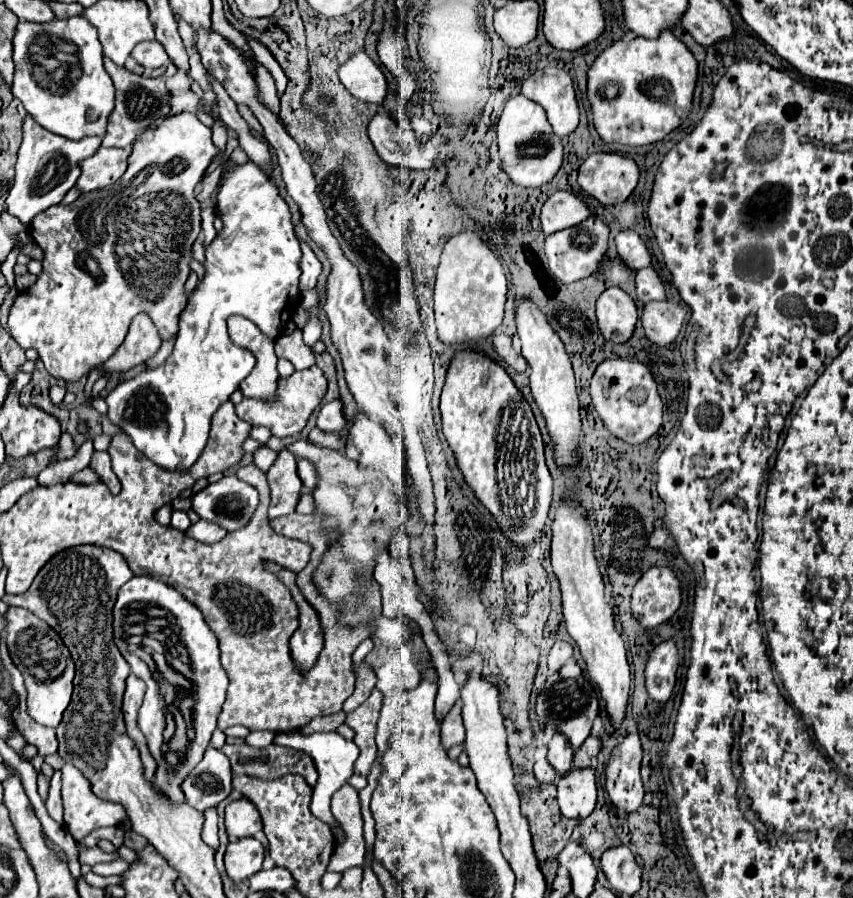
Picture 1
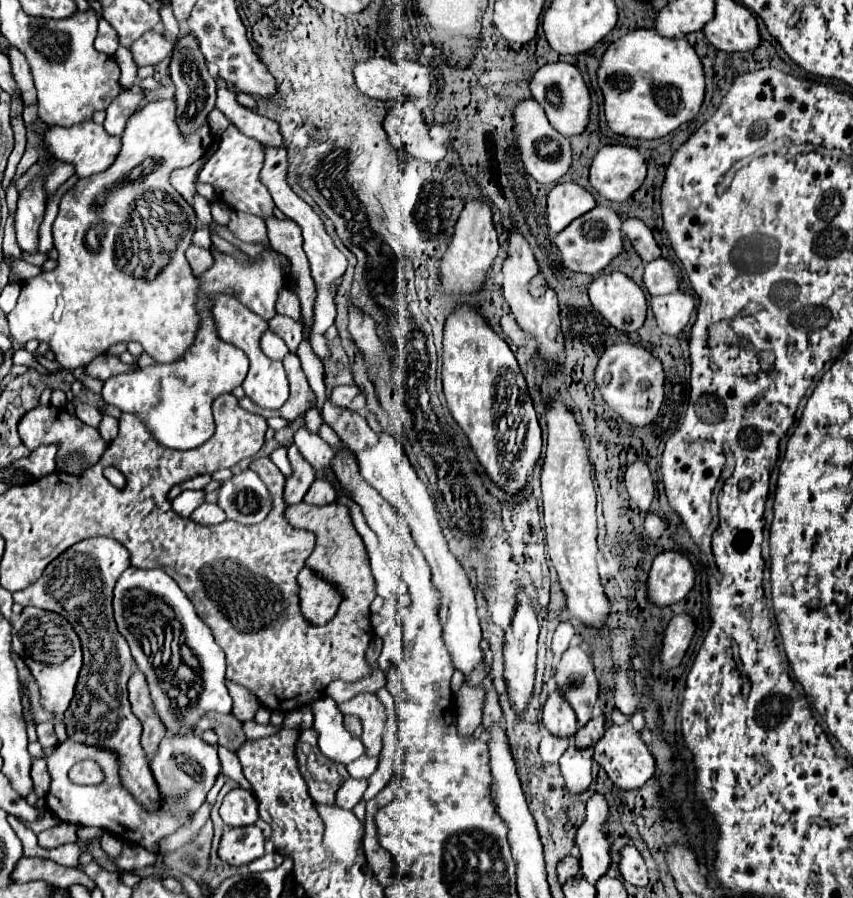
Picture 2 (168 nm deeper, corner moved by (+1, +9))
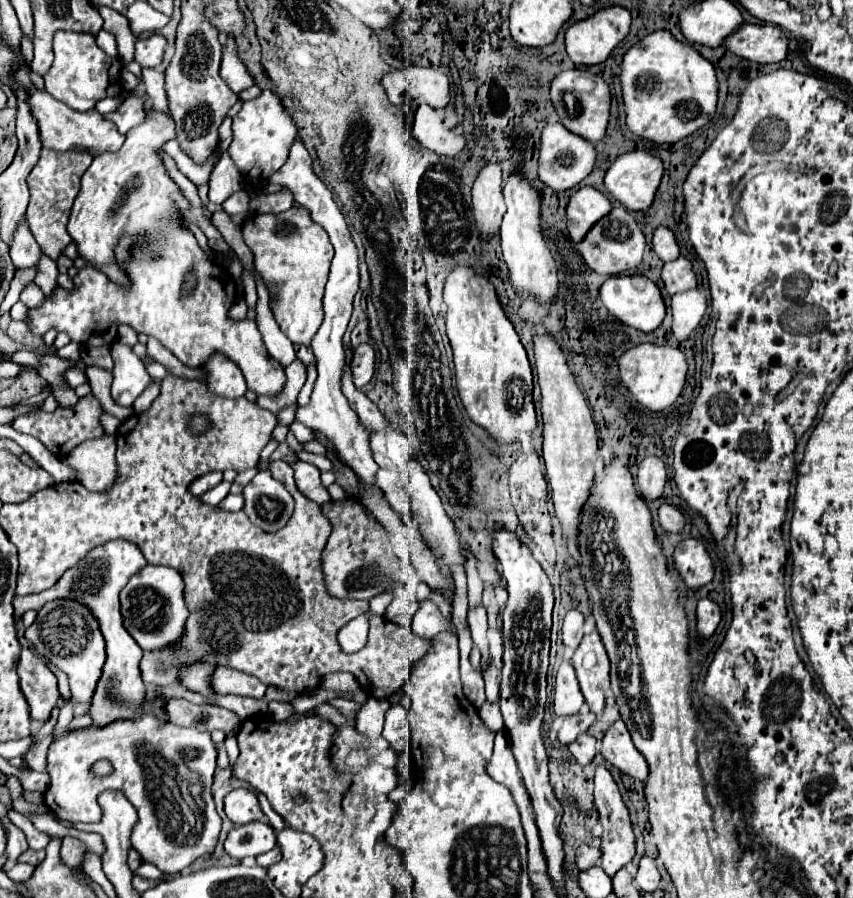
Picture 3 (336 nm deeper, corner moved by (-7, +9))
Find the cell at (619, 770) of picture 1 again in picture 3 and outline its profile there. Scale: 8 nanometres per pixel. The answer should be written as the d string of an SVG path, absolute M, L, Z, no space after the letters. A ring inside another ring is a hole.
M618 719L606 731L606 735L602 739L600 753L610 765L618 767L624 775L630 775L630 777L640 779L640 781L648 779L650 769L648 769L646 757L638 749L634 749L632 737L630 737L622 719Z

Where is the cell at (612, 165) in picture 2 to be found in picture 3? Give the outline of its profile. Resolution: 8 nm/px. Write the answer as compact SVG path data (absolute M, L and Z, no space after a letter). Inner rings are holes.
M628 151L624 155L618 155L614 163L608 167L604 177L604 187L610 193L610 197L620 201L628 211L640 211L650 207L654 193L660 185L662 173L664 173L664 165L658 157L644 151Z

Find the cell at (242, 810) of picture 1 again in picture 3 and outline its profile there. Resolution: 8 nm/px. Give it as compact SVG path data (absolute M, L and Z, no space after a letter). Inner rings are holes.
M248 789L230 791L224 799L224 811L234 825L252 823L252 821L258 821L264 817L264 813L258 805L256 793L248 791Z

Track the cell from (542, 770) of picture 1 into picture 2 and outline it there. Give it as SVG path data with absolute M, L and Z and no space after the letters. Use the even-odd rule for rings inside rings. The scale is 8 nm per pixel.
M546 733L540 741L540 757L548 763L556 763L568 745L570 745L570 739L562 739Z

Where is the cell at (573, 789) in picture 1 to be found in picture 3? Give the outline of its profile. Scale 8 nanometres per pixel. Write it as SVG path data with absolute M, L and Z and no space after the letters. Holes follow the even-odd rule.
M582 733L574 743L570 743L568 749L574 755L576 763L582 765L582 767L586 767L586 765L592 763L592 759L596 755L596 739L590 737L588 733Z

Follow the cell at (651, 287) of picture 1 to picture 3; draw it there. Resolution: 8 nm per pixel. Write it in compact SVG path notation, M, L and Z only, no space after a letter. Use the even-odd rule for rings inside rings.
M678 257L670 263L664 263L662 267L662 281L668 291L668 295L674 295L678 291L688 291L696 287L696 275L692 271L692 265L688 259Z

